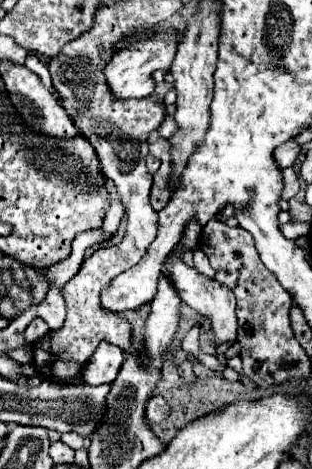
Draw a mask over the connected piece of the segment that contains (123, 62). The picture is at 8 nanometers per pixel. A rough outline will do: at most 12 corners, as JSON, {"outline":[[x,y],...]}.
{"outline":[[158,33],[104,67],[116,99],[148,97],[152,73],[170,69],[176,35]]}

